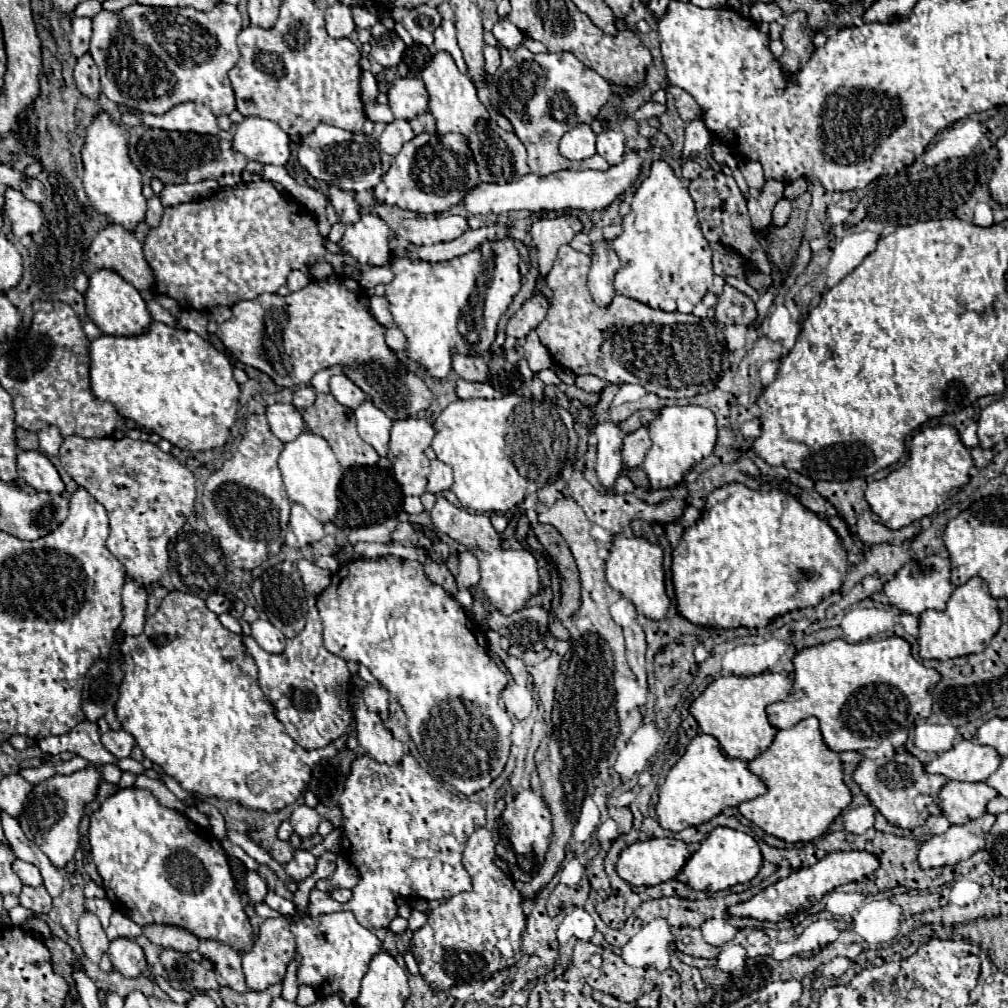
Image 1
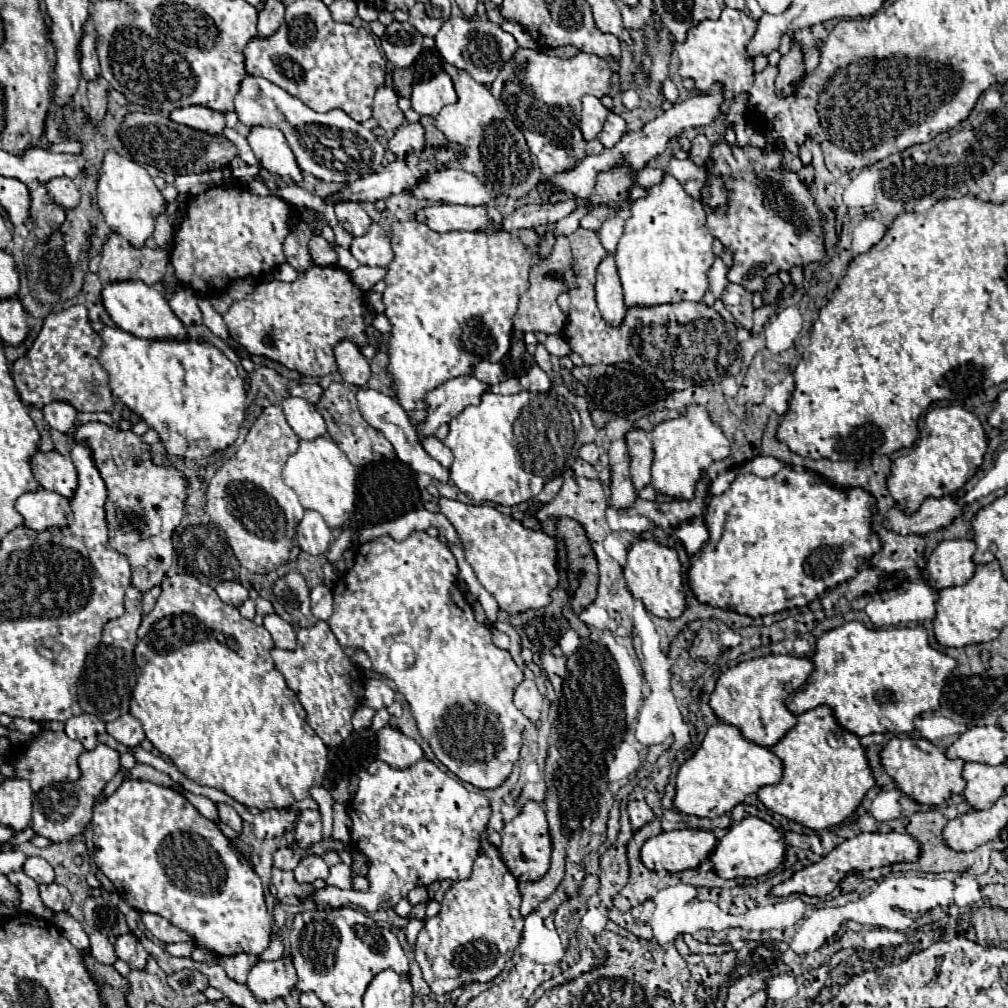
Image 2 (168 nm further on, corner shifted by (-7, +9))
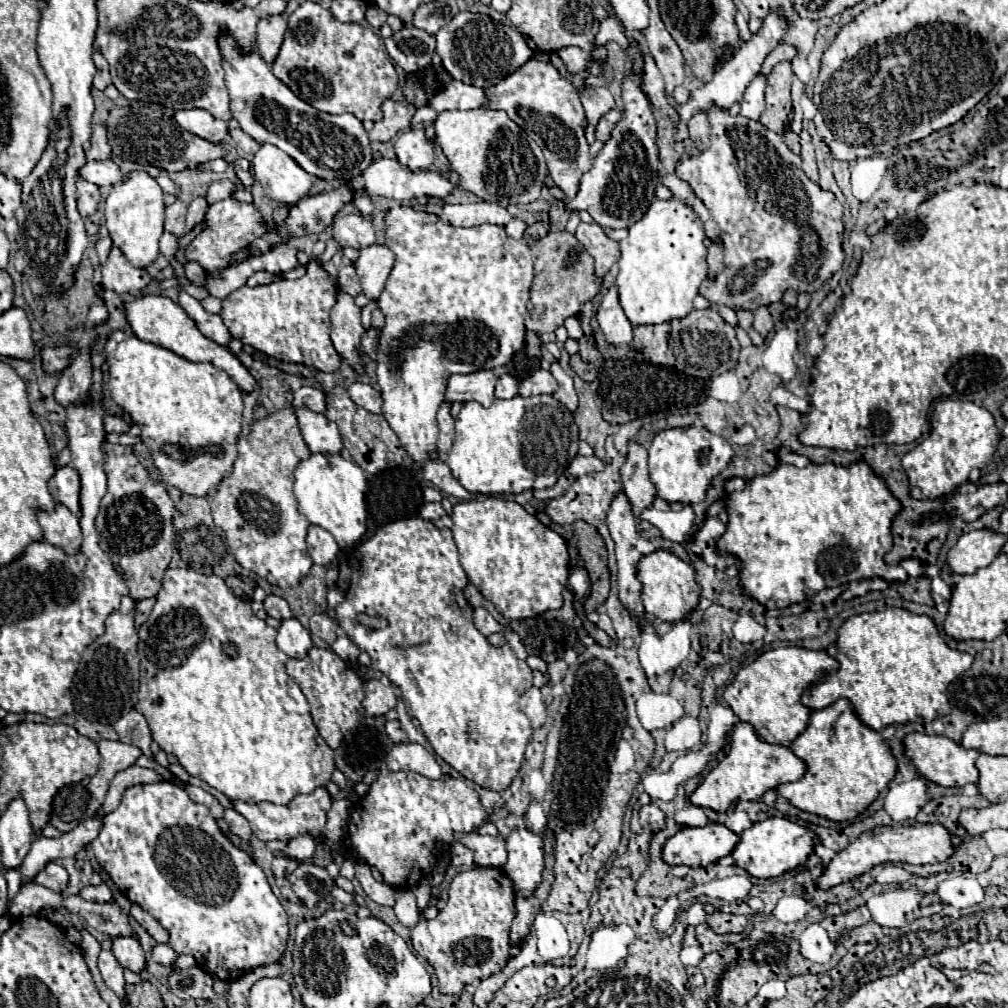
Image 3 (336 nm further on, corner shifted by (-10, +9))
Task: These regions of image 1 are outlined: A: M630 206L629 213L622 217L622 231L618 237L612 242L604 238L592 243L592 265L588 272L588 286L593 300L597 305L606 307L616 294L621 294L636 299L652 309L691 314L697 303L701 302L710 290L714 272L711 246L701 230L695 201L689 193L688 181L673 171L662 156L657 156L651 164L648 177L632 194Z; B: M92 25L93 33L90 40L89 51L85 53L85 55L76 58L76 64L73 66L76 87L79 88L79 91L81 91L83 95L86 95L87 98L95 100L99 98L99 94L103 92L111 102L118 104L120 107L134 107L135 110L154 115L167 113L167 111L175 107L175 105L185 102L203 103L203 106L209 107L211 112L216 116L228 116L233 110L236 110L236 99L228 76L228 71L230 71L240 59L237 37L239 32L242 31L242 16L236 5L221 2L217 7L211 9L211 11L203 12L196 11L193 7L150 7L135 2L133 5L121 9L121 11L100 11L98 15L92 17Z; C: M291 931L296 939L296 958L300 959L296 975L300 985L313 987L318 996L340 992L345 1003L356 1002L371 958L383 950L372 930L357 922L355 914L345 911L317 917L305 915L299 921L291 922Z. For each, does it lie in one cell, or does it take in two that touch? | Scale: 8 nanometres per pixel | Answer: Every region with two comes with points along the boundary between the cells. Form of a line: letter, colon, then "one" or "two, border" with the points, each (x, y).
A: two, border (611, 242), (612, 249), (619, 260), (619, 267), (612, 283), (616, 293)
B: two, border (87, 52), (98, 67), (99, 84), (102, 91)
C: one

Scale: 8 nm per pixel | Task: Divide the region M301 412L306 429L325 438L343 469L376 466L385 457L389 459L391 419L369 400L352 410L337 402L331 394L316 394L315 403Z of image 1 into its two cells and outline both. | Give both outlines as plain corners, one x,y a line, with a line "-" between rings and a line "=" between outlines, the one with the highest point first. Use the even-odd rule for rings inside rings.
316,394
315,403
301,410
306,429
321,435
331,446
335,458
343,469
376,466
381,463
380,455
359,437
354,410
341,405
331,394
=
369,400
354,410
354,416
359,437
377,451
381,460
385,460
385,457
386,460
389,459
388,441
392,427
391,419

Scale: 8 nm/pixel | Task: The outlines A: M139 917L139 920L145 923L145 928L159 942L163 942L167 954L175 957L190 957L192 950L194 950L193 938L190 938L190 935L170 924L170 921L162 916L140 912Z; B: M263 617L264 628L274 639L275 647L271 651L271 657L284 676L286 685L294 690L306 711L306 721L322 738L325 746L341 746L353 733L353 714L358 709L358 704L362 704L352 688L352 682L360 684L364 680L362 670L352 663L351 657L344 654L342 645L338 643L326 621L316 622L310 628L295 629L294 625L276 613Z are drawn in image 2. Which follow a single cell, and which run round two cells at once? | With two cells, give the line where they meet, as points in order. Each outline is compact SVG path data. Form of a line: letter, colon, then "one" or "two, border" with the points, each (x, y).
A: two, border (192, 943), (189, 941), (179, 941), (170, 942), (164, 946)
B: two, border (297, 629), (296, 646), (293, 649), (274, 647)

